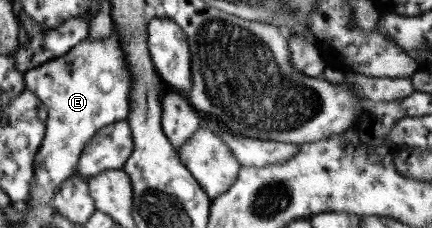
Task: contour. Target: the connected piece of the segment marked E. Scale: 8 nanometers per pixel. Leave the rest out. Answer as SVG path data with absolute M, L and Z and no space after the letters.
M113 27L110 36L102 40L84 40L66 54L25 72L26 89L38 96L47 108L45 137L34 158L35 182L30 188L28 200L25 201L27 204L52 202L52 197L56 195L56 189L60 184L76 174L82 150L96 131L107 124L120 120L126 121L126 116L130 114L130 90L132 90L132 77L130 77L126 56L119 30Z

